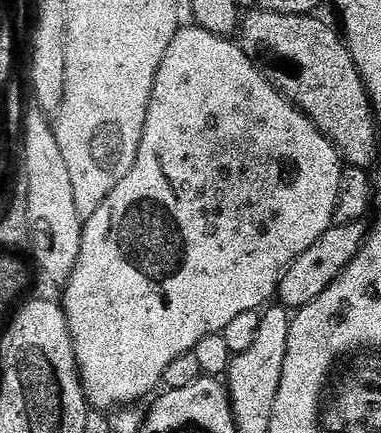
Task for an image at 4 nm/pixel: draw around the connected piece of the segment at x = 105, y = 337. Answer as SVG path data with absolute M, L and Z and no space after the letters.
M196 25L188 26L178 30L159 65L135 165L131 165L131 173L127 173L127 177L111 189L103 205L95 209L90 219L84 220L79 261L63 287L63 306L75 345L77 367L81 370L81 384L93 409L121 409L136 404L136 399L143 398L148 391L156 392L163 373L167 373L167 365L171 365L175 357L190 354L203 337L222 334L229 322L239 317L239 313L264 308L276 296L282 273L333 226L343 166L341 155L334 149L333 143L300 109L265 80L265 74L246 57L244 49L232 38L212 35Z

